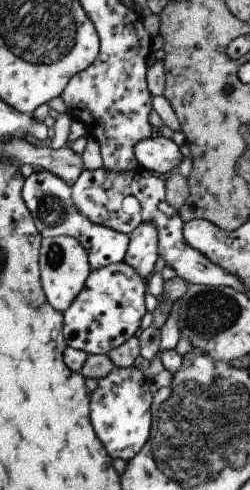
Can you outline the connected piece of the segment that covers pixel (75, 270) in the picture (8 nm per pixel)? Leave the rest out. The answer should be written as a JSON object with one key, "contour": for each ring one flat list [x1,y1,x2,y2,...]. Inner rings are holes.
{"contour":[[70,236,43,238,39,249,39,270,41,284,49,304,64,313,74,298,84,289,84,284,91,272,86,250,78,240]]}

